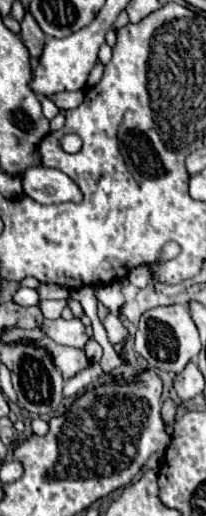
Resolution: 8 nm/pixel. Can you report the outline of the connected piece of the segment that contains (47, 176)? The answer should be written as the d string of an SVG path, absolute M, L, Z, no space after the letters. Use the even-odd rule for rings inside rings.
M33 166L23 174L23 190L39 204L57 204L67 200L81 200L77 184L55 168Z

